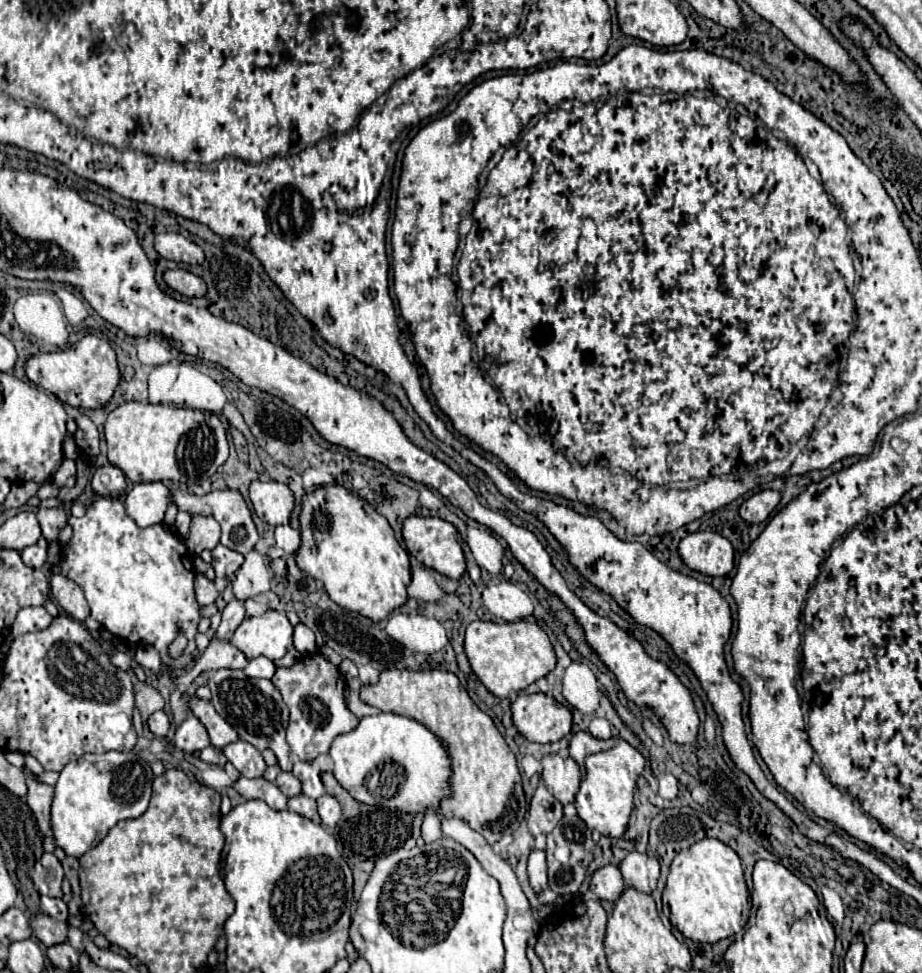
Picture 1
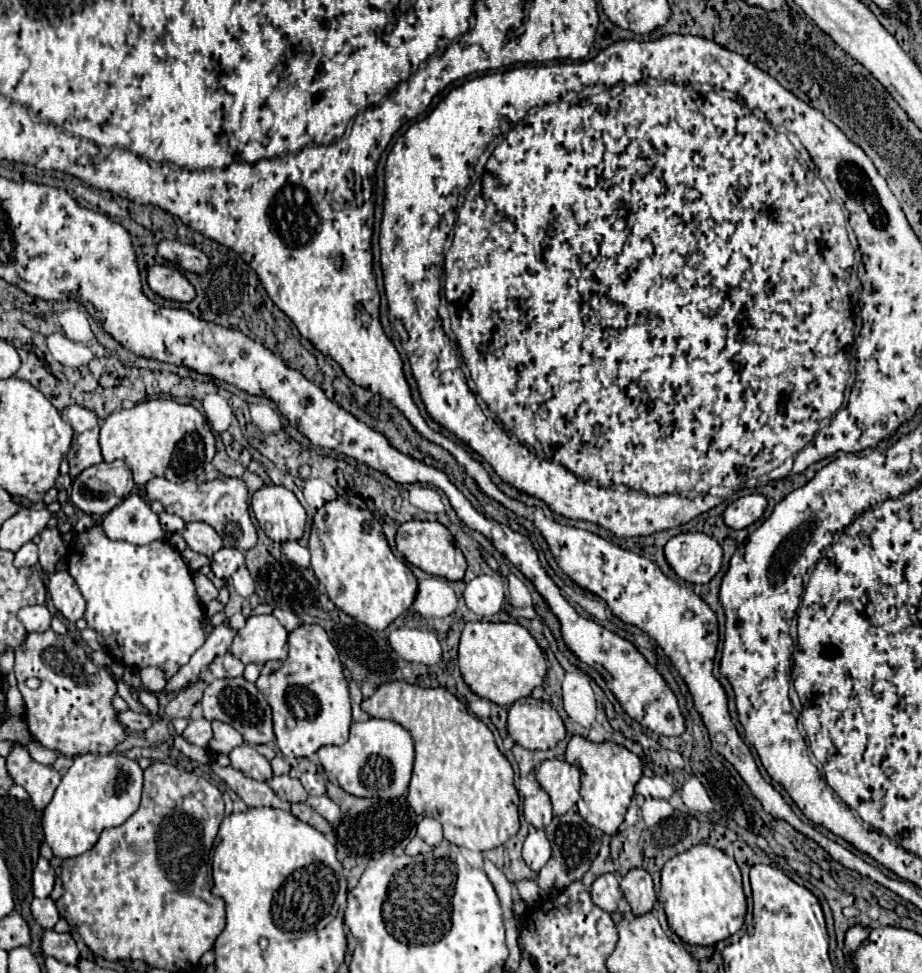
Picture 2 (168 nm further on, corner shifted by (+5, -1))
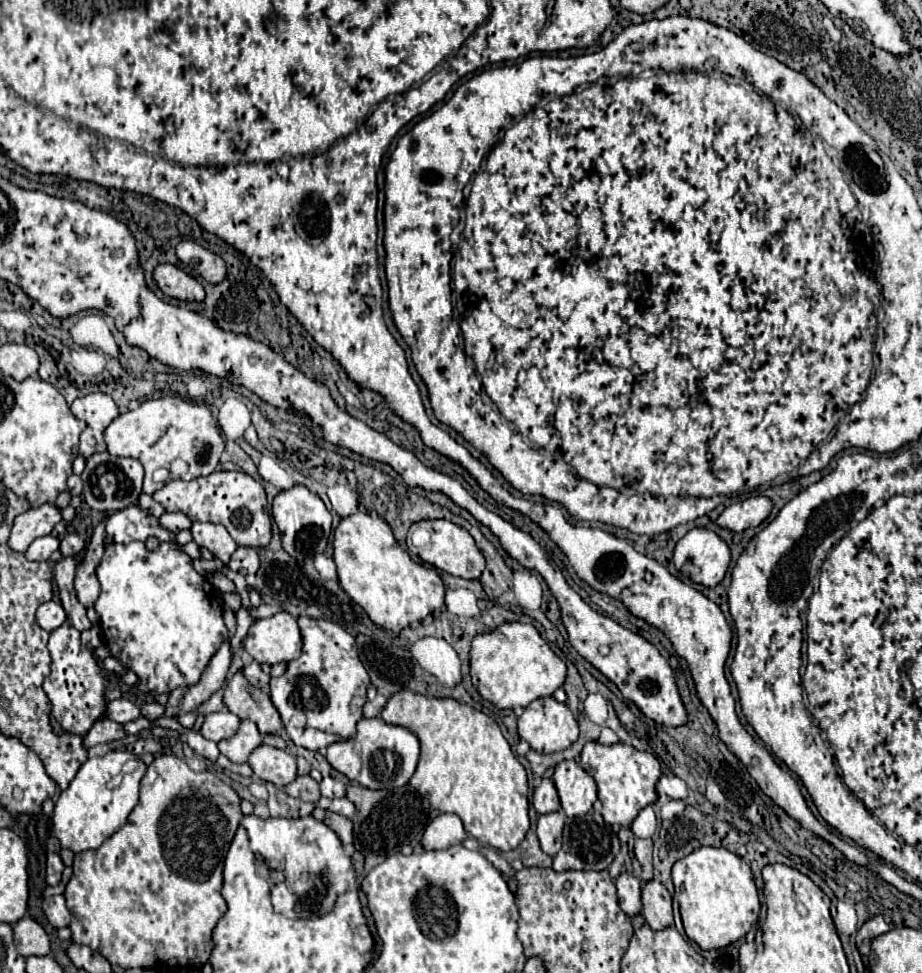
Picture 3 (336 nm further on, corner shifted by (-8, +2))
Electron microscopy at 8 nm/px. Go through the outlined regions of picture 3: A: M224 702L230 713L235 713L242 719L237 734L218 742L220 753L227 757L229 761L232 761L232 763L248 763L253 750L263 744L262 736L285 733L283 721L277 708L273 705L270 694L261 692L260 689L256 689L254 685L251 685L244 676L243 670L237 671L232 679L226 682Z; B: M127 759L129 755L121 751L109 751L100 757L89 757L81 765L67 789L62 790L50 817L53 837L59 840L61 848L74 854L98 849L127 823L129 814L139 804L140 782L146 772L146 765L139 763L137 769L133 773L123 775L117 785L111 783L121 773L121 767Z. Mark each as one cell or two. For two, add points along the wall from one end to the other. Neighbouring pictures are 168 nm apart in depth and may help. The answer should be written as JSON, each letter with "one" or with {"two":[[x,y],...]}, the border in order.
{"A":{"two":[[242,720],[245,718],[250,720],[256,726],[261,736]]},"B":"one"}

